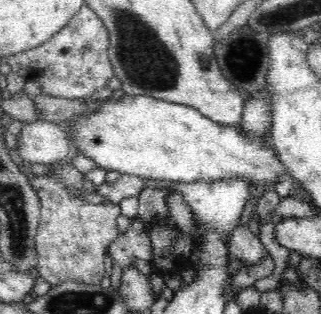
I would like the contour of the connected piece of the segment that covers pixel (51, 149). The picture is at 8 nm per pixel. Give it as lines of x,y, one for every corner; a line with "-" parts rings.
47,120
24,123
17,139
17,149
24,161
48,166
67,162
74,154
65,130

